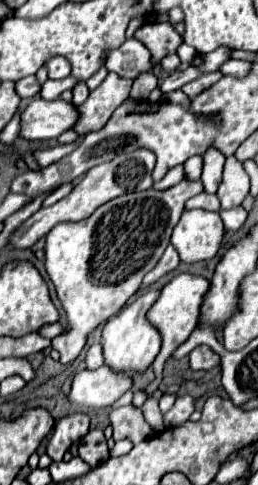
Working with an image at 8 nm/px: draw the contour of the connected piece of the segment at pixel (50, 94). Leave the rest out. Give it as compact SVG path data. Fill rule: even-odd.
M71 75L61 80L48 79L42 85L39 94L41 94L41 98L45 100L55 100L59 98L62 92L68 89L68 87L74 87L78 83L78 81L79 80Z

